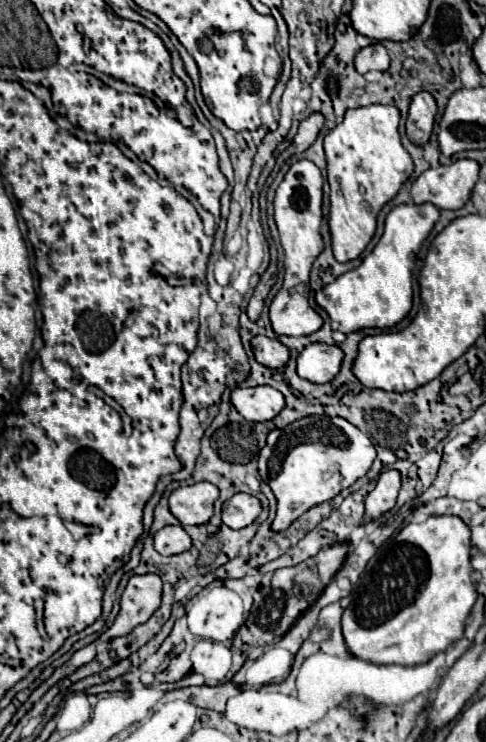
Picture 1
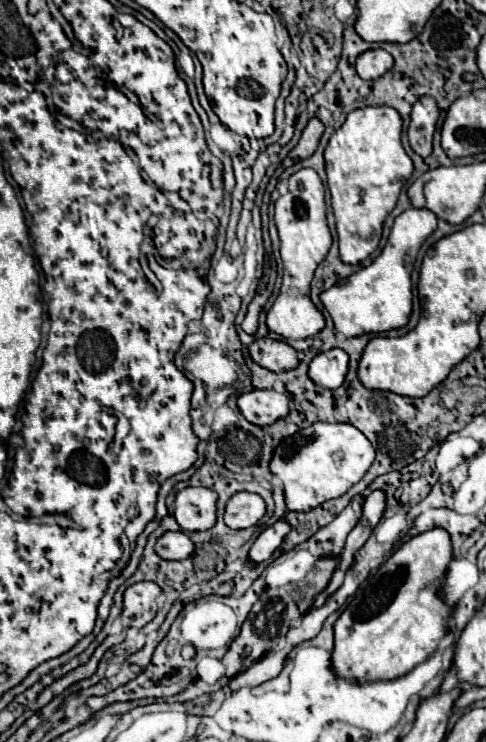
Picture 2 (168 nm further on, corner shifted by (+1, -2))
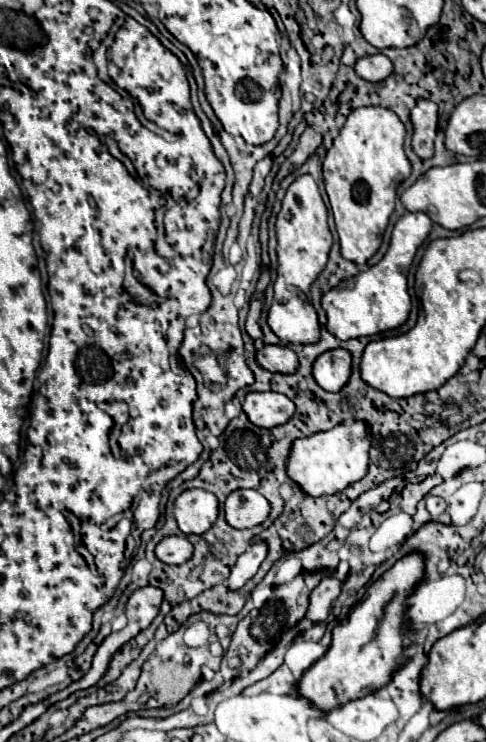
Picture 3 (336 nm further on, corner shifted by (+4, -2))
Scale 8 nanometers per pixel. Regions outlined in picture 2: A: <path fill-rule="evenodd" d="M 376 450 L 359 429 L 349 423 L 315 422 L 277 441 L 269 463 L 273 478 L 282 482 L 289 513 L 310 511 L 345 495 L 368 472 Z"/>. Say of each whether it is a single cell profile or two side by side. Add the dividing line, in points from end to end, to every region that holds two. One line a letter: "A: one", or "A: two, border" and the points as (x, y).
A: one

